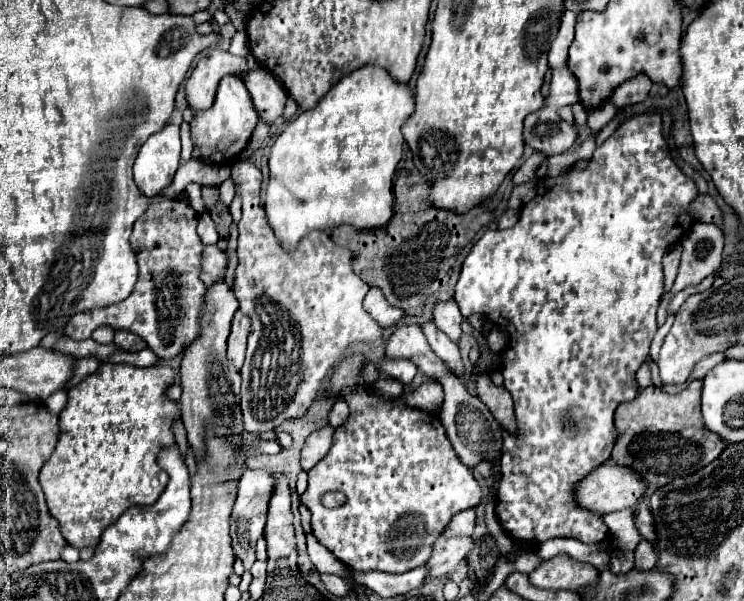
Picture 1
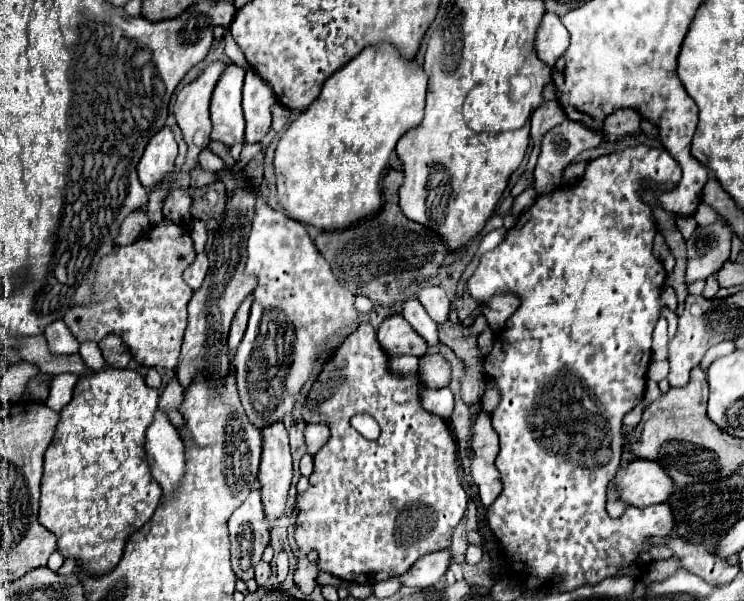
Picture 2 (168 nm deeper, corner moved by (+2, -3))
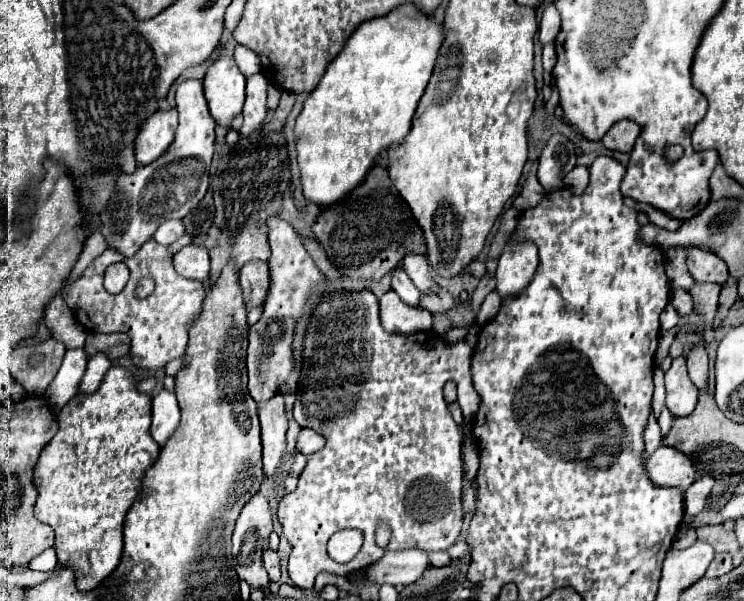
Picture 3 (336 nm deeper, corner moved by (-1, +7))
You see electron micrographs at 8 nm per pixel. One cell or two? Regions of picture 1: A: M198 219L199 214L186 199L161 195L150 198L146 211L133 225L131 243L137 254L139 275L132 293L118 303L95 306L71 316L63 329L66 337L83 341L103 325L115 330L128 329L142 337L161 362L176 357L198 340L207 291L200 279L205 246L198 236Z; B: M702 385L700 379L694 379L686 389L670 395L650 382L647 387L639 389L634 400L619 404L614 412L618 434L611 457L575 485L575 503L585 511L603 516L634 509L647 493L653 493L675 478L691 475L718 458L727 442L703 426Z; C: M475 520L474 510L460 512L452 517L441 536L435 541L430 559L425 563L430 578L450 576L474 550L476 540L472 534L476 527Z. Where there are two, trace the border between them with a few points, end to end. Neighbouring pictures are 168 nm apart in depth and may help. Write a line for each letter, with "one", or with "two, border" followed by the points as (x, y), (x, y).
A: one
B: two, border (609, 460), (619, 466), (631, 468), (641, 478), (648, 492)
C: two, border (441, 534), (445, 536), (456, 534), (471, 535)

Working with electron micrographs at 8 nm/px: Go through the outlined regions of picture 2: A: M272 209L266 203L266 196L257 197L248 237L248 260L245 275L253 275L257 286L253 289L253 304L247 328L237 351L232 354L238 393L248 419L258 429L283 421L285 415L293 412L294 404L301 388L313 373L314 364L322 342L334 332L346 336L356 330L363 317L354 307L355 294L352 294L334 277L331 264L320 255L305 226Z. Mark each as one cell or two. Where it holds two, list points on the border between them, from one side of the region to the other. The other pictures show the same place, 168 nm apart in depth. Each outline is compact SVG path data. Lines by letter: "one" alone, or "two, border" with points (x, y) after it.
A: one

